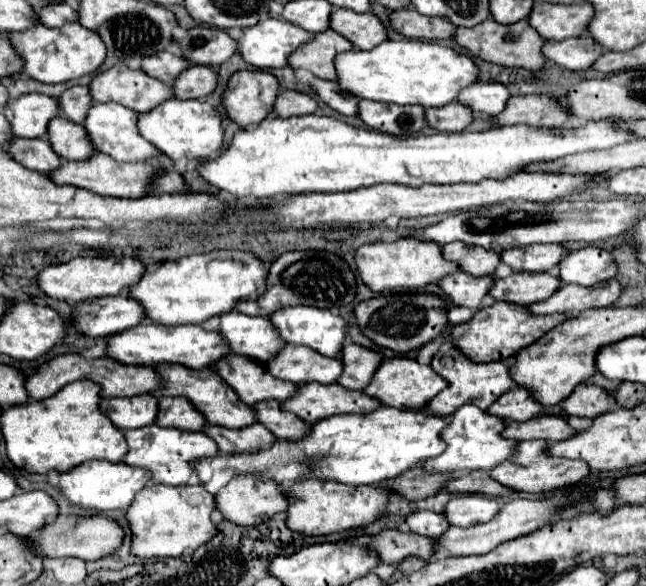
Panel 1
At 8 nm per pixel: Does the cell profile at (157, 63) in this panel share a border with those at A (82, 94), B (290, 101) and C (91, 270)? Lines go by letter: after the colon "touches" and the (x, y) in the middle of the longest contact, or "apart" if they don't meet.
A: apart
B: apart
C: apart

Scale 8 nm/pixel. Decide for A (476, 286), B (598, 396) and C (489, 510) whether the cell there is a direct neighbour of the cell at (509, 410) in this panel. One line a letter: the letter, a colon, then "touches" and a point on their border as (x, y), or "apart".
A: apart
B: apart
C: apart

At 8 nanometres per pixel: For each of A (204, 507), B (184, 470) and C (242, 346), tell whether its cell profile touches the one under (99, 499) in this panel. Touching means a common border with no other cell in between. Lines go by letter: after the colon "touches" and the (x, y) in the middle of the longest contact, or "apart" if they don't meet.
A: touches (137, 492)
B: touches (140, 468)
C: apart

